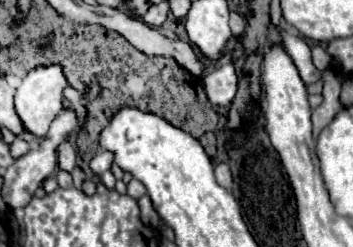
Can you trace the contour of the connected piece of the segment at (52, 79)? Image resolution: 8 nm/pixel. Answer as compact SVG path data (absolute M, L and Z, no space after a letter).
M38 65L36 69L28 71L28 75L22 79L16 91L16 111L28 131L32 131L38 137L46 137L50 123L64 109L62 91L66 87L68 87L68 79L64 75L62 65Z

